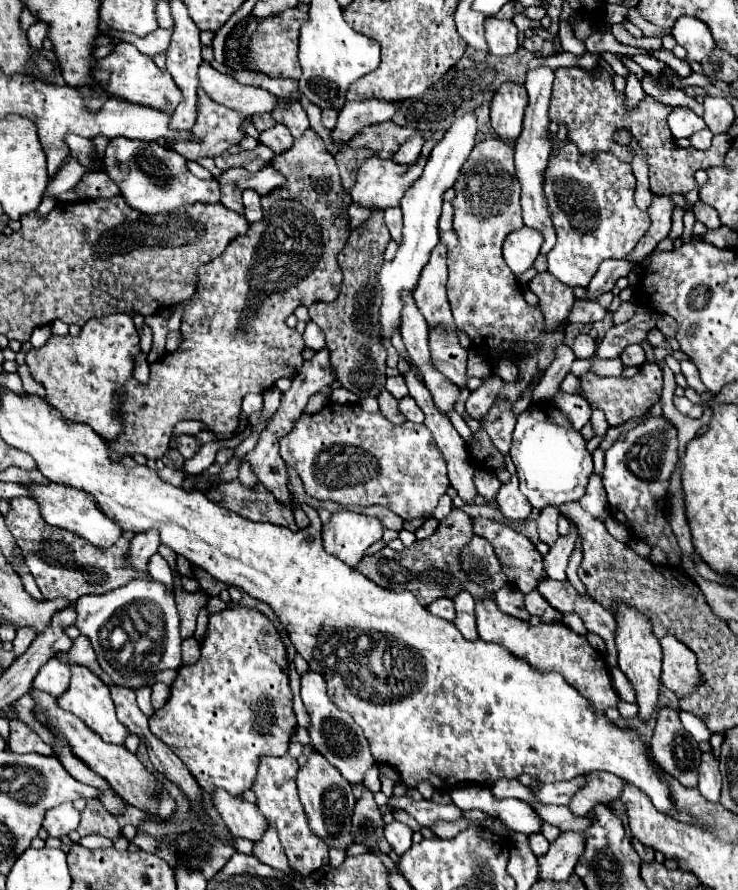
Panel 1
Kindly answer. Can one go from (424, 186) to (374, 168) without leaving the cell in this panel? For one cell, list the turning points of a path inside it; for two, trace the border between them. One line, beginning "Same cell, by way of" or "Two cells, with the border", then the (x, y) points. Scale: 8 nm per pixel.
Two cells, with the border (400, 207), (404, 194), (423, 174), (428, 159)

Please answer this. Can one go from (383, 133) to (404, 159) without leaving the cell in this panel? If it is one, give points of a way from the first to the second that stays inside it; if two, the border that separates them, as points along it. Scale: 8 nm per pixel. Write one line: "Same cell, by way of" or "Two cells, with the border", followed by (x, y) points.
Two cells, with the border (393, 158), (399, 147), (409, 137), (414, 136), (415, 133), (421, 133), (424, 140)

